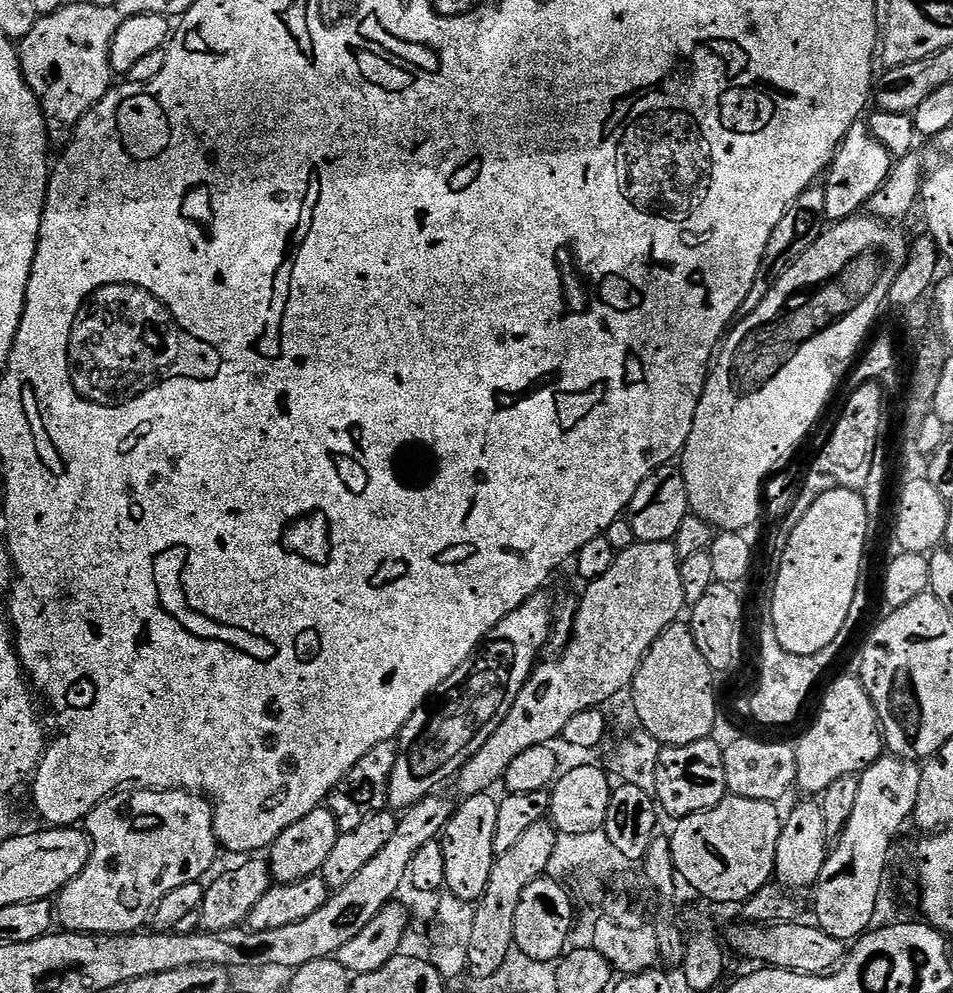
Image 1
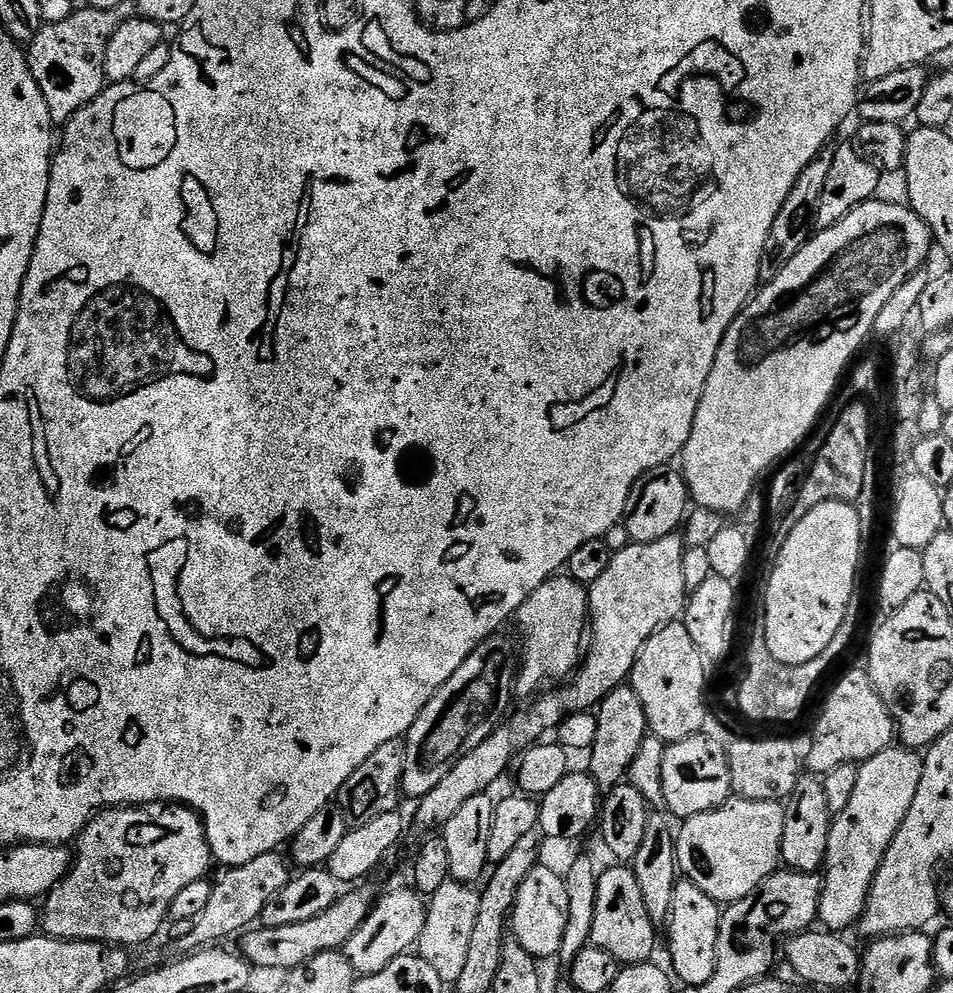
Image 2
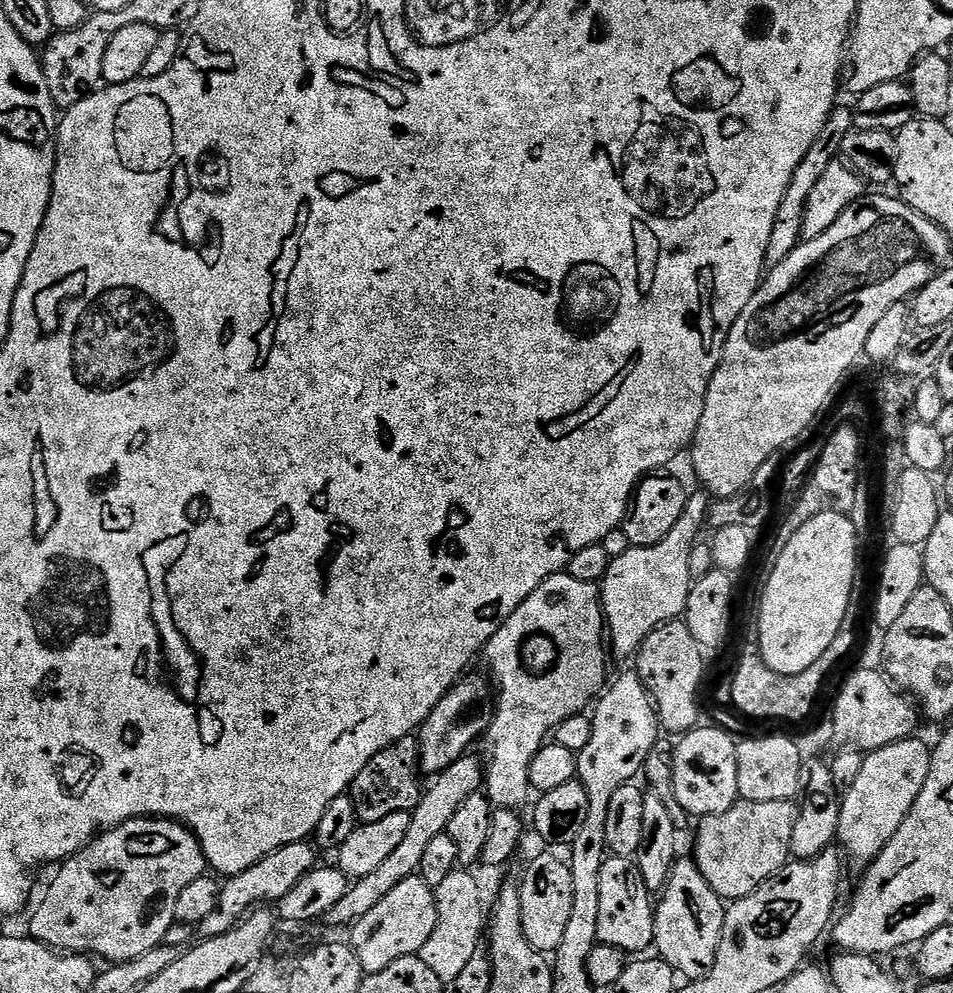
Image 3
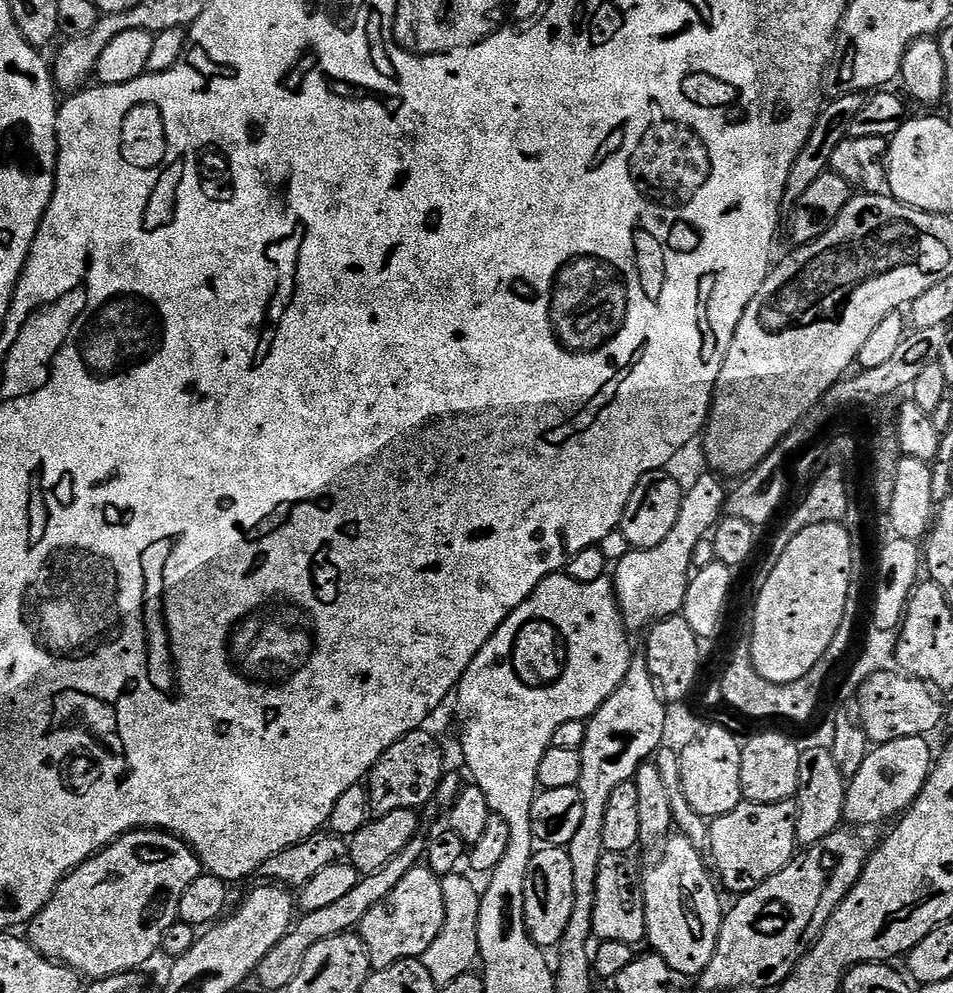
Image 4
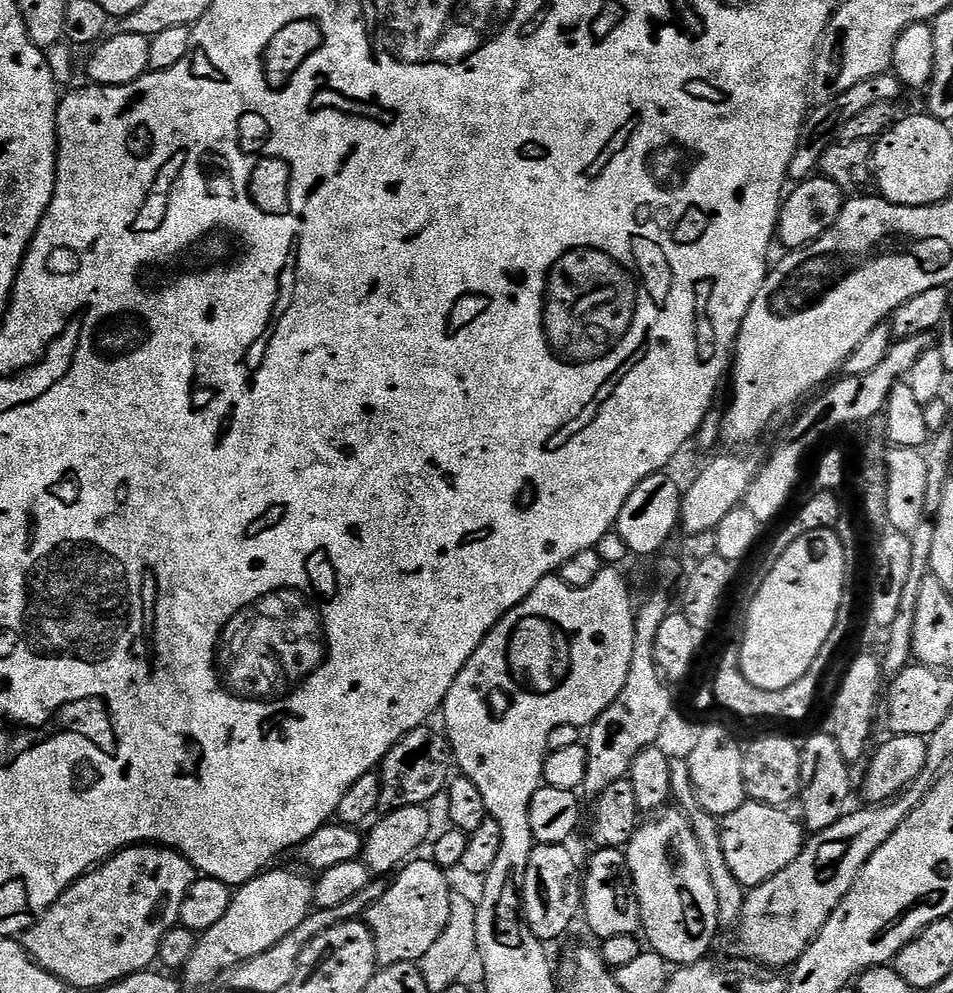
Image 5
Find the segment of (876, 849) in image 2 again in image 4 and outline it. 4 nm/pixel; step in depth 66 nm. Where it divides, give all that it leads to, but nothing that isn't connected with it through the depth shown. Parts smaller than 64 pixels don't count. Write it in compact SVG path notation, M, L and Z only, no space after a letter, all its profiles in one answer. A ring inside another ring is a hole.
M922 736L894 738L894 742L877 744L869 751L866 762L847 781L844 820L852 824L880 824L883 820L895 821L908 811L918 798L922 786L932 773L934 752L929 741Z

